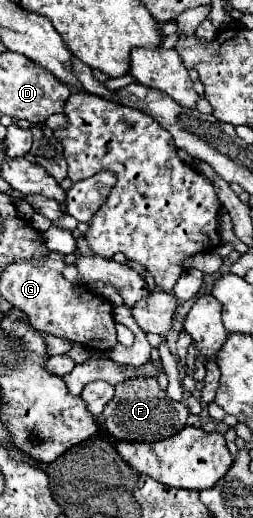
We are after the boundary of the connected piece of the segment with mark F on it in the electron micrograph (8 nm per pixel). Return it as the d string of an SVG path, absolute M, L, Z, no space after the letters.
M129 378L115 386L115 396L105 406L101 420L115 440L125 442L157 442L175 436L187 424L187 406L167 398L155 378Z

